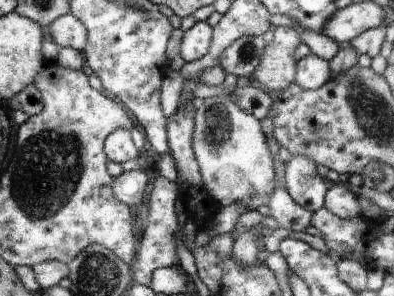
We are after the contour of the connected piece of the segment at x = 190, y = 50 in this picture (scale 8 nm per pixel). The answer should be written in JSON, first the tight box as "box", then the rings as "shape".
{"box":[180,21,213,62],"shape":[[[197,21],[183,33],[180,44],[181,58],[193,62],[203,58],[209,52],[213,42],[213,27],[208,21]]]}

